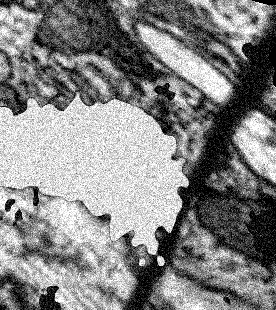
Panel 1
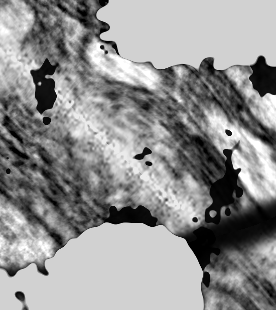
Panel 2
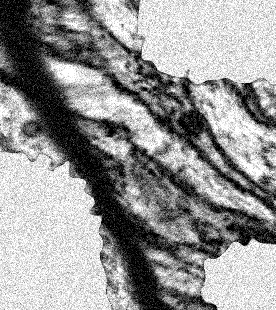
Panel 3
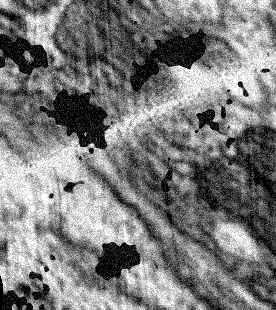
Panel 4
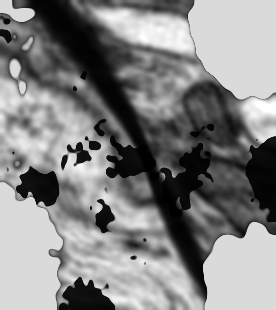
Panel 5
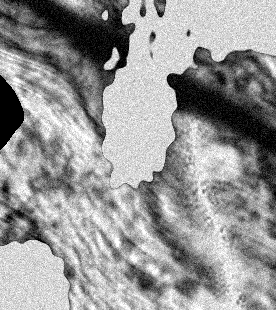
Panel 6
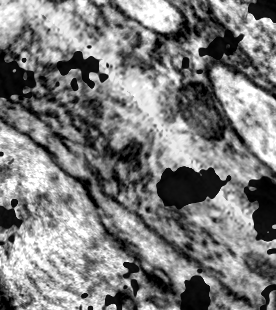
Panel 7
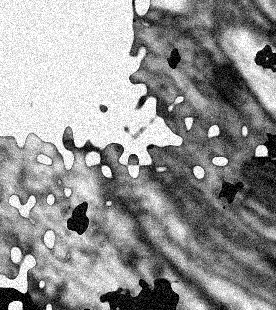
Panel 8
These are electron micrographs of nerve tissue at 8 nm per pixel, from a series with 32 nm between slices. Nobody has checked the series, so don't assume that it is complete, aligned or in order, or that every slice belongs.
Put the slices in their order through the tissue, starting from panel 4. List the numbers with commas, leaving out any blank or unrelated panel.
4, 5, 1, 6, 7, 2, 8, 3

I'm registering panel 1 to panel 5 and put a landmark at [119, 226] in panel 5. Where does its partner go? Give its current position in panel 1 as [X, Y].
[118, 291]

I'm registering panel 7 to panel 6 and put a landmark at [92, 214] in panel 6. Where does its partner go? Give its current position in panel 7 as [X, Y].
[46, 241]

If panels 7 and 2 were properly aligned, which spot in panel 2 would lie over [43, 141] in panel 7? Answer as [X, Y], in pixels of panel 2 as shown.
[56, 225]

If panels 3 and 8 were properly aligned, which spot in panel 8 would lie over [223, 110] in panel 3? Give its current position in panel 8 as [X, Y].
[251, 50]

